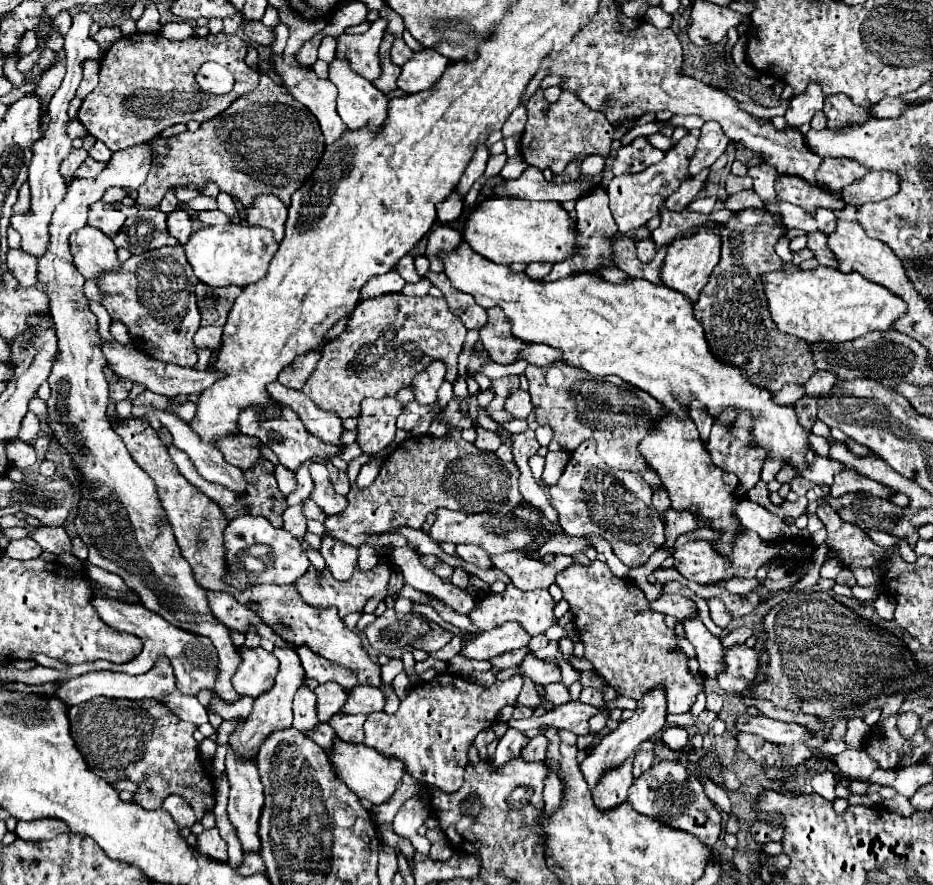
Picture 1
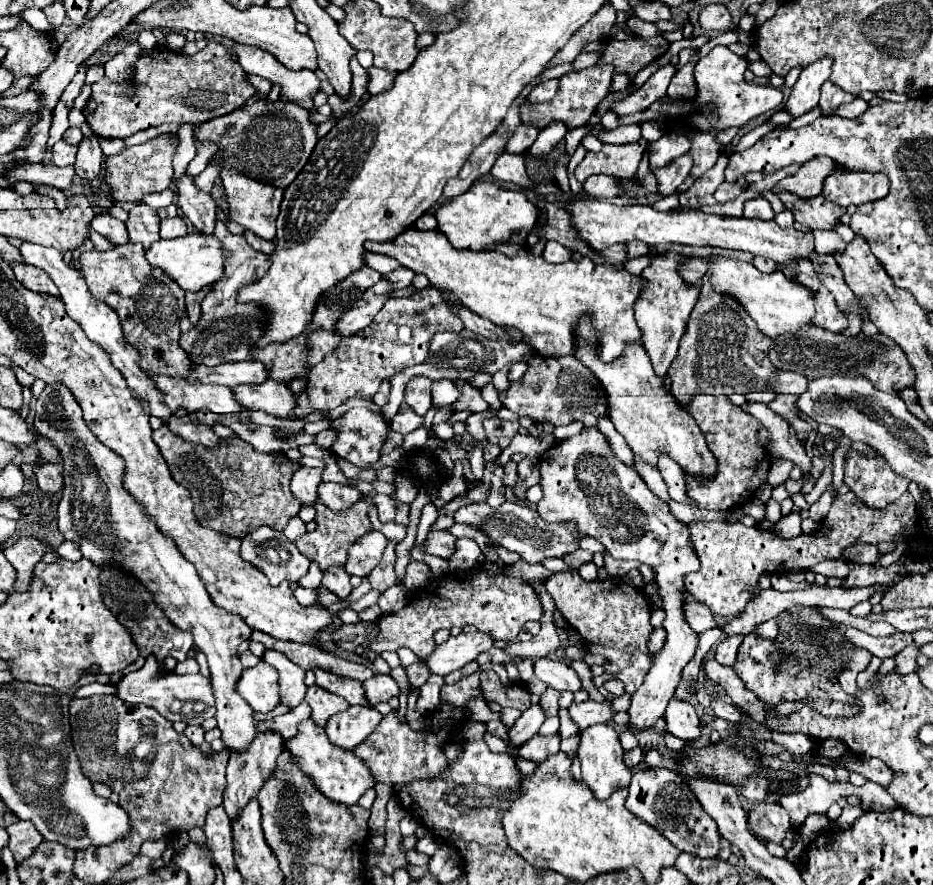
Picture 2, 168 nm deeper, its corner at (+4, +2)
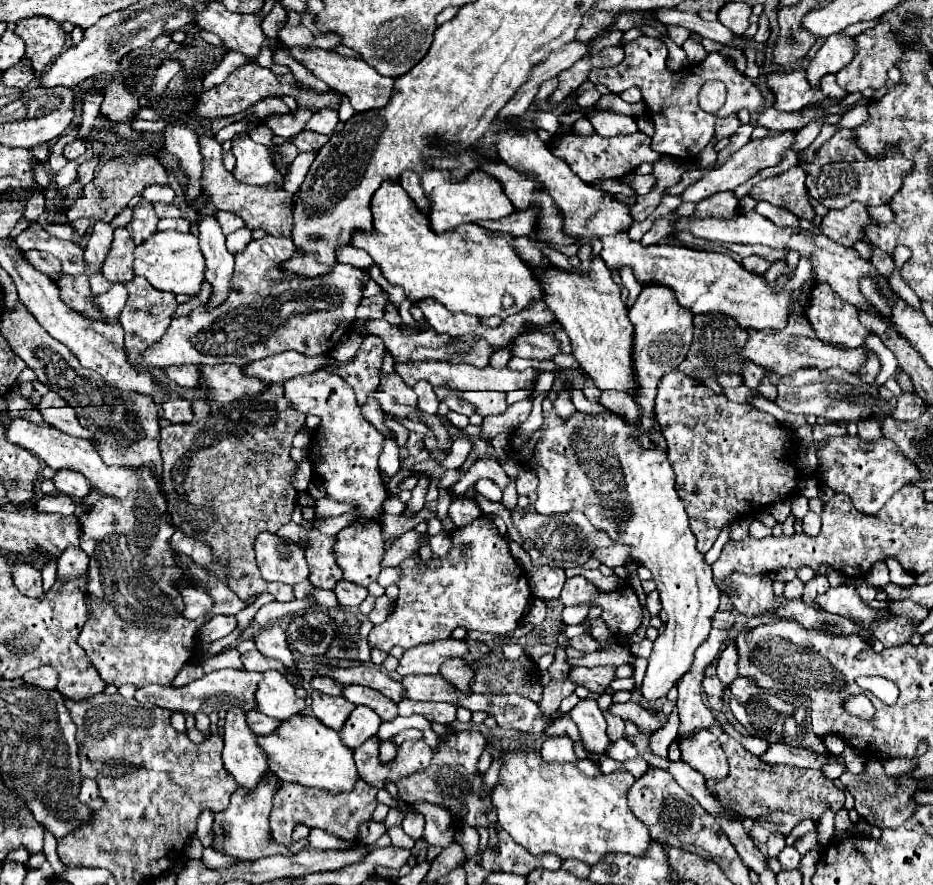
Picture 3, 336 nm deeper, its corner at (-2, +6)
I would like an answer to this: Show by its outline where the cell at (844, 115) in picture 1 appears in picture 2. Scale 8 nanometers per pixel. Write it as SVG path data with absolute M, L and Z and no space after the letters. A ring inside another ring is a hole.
M825 81L823 87L821 87L821 101L819 101L819 109L827 115L831 115L835 109L839 109L841 105L853 101L855 97L847 91L843 91L841 87L835 87L833 83Z

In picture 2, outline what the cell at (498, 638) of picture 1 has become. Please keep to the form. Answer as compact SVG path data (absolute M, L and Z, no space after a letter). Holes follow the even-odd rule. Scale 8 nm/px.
M459 633L457 637L449 637L447 643L437 645L429 659L425 659L427 667L435 675L447 675L455 669L465 667L467 663L475 661L483 651L491 649L495 643L489 633Z

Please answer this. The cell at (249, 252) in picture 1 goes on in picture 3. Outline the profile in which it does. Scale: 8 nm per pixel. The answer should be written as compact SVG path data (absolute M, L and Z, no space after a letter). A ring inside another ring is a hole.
M157 231L135 249L133 275L145 277L159 291L195 295L199 293L201 283L205 281L203 273L205 273L205 259L199 249L199 239L191 233Z

